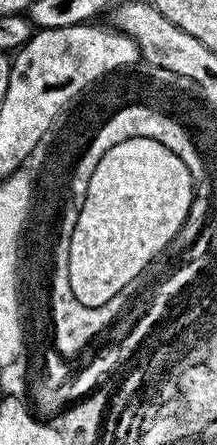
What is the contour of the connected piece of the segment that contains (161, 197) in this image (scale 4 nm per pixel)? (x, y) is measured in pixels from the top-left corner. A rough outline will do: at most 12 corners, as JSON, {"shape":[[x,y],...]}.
{"shape":[[116,143],[77,206],[68,275],[106,301],[177,238],[196,177]]}

